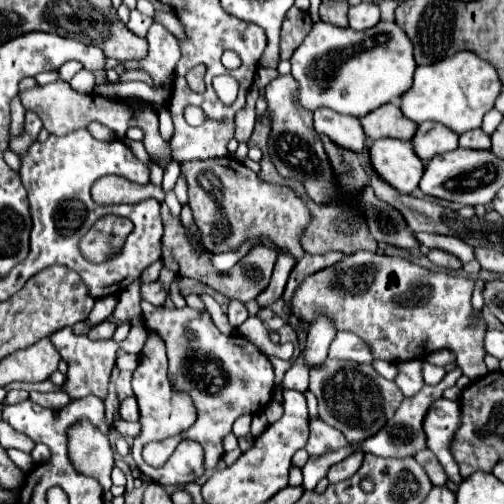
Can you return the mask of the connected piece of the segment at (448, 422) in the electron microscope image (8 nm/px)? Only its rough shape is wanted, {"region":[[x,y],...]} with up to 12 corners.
{"region":[[438,400],[424,420],[428,448],[450,480],[462,482],[450,452],[458,430],[458,402]]}

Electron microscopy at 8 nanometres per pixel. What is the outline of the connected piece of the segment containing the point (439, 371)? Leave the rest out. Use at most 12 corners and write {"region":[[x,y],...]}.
{"region":[[422,362],[422,378],[434,386],[444,378],[446,370],[434,364]]}

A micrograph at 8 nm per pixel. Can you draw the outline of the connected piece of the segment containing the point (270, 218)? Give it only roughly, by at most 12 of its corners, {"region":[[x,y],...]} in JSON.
{"region":[[232,158],[190,160],[210,252],[252,236],[304,256],[312,216],[290,186]]}

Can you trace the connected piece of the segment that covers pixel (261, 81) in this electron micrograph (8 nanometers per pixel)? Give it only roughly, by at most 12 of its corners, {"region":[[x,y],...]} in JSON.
{"region":[[260,68],[254,84],[260,92],[278,78],[276,68]]}

